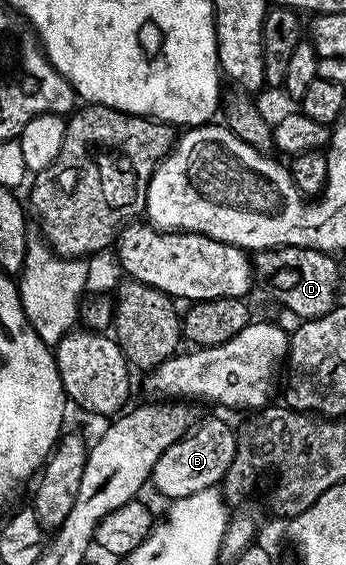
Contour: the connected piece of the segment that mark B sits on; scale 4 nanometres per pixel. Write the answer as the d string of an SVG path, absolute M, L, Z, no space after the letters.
M208 417L203 421L204 418L181 441L166 447L158 463L154 463L154 471L150 478L151 488L156 488L162 496L168 497L167 499L217 488L223 482L230 463L234 463L237 430L231 429L220 417Z

